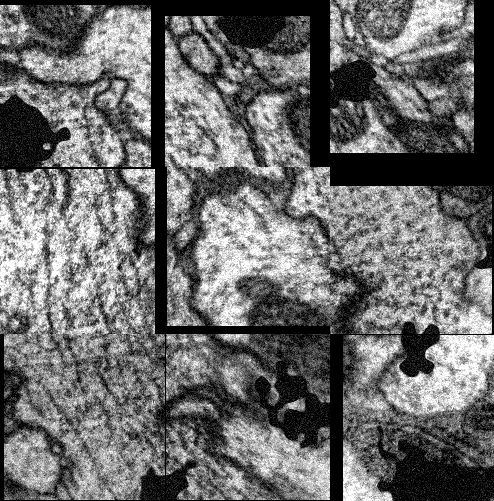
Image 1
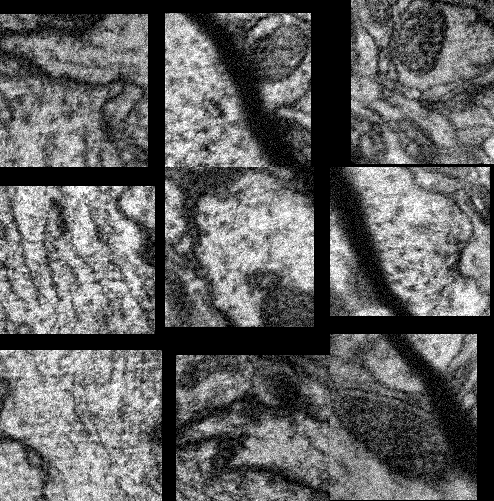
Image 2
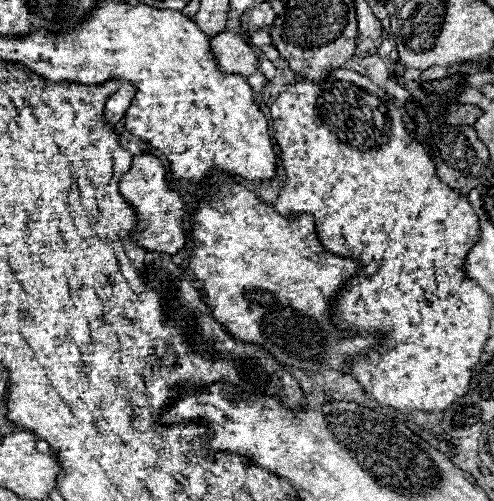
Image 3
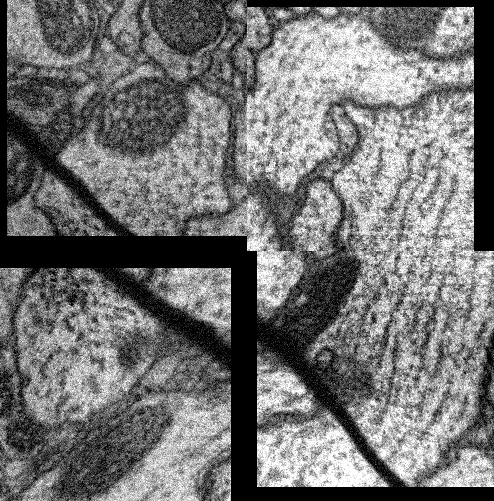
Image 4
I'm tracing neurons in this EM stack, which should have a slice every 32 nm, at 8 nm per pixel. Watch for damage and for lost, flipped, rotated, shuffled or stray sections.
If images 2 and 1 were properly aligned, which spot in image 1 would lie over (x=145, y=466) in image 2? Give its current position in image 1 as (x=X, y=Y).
(x=154, y=446)

